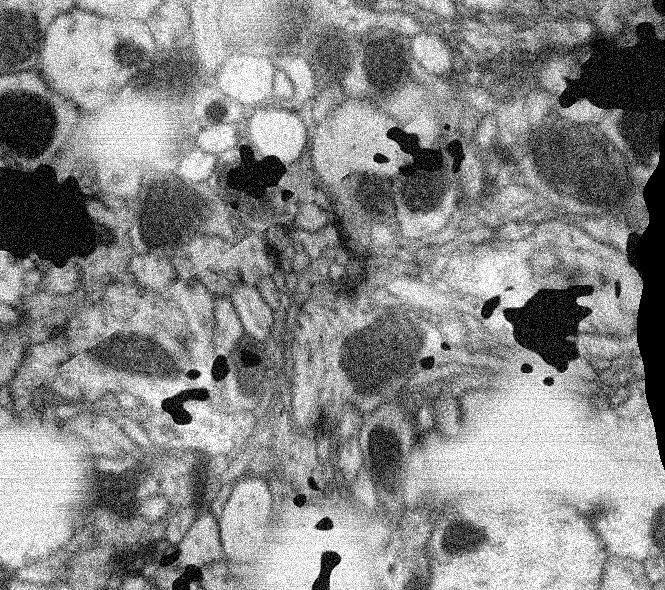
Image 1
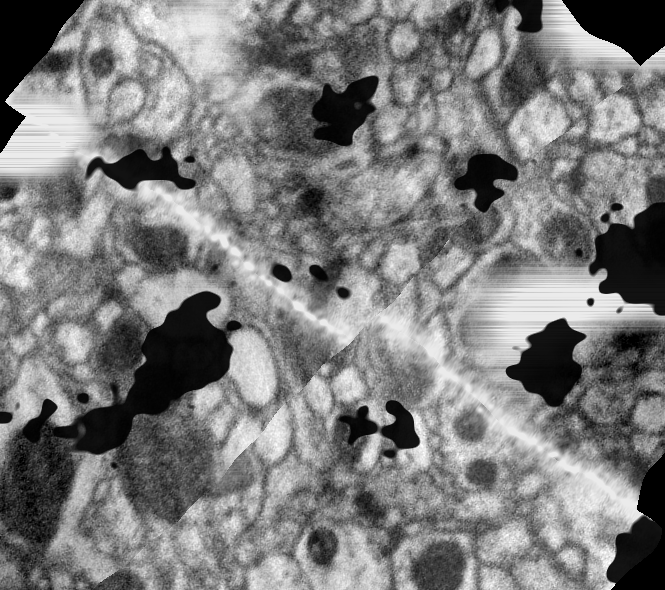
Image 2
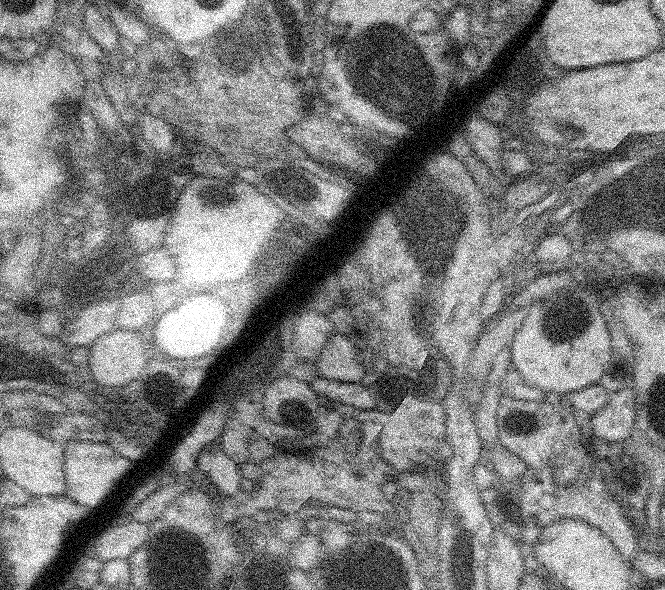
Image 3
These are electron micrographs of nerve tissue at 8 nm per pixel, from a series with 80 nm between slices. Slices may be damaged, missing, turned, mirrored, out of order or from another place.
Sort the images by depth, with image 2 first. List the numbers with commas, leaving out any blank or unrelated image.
2, 1, 3

